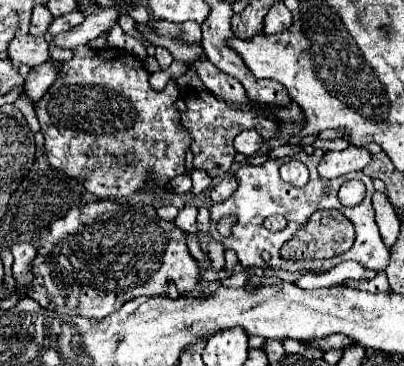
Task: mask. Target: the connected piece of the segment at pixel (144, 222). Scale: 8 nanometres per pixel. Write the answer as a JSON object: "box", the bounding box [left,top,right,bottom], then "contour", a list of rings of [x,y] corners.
{"box":[18,200,200,320],"contour":[[[110,200],[90,202],[80,208],[72,208],[64,218],[56,220],[52,228],[44,230],[40,238],[32,244],[36,246],[38,256],[34,258],[34,282],[24,292],[18,288],[20,296],[34,298],[42,308],[76,314],[90,320],[102,320],[106,314],[112,314],[122,304],[136,296],[162,296],[168,292],[168,284],[174,282],[180,294],[192,292],[200,284],[200,264],[188,250],[188,234],[176,228],[174,222],[162,220],[154,206],[130,206],[116,204]]]}

